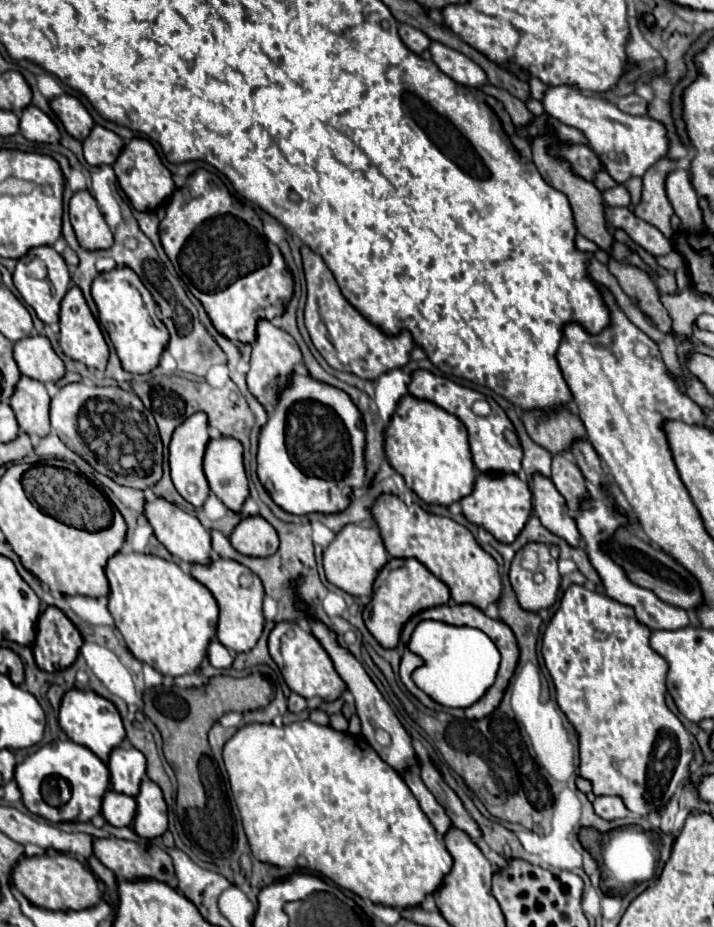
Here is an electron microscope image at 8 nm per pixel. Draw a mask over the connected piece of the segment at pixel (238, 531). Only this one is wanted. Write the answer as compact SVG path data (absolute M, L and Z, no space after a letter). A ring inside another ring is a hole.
M261 516L243 518L231 532L231 544L245 556L269 556L279 548L275 528Z

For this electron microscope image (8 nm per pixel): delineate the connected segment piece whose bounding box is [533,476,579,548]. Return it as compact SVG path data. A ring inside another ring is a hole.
M543 476L533 478L533 496L535 496L535 512L541 520L541 524L553 532L555 536L561 536L569 546L579 546L579 530L573 520L573 516L567 510L567 504L563 496L557 492L553 482Z

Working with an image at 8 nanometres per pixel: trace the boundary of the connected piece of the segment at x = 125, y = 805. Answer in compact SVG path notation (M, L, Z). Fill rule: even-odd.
M109 790L103 796L101 814L105 816L105 820L111 826L131 826L135 810L137 810L137 802L131 796L125 796L125 794L119 794L113 790Z

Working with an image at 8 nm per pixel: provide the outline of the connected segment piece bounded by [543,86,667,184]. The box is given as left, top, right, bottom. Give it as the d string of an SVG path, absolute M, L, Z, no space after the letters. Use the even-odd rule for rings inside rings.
M557 86L545 92L543 106L549 116L581 130L587 136L591 148L605 162L607 172L619 184L633 176L643 176L647 168L651 168L659 158L667 154L667 136L663 124L645 116L629 116L605 98L585 96L571 86Z

